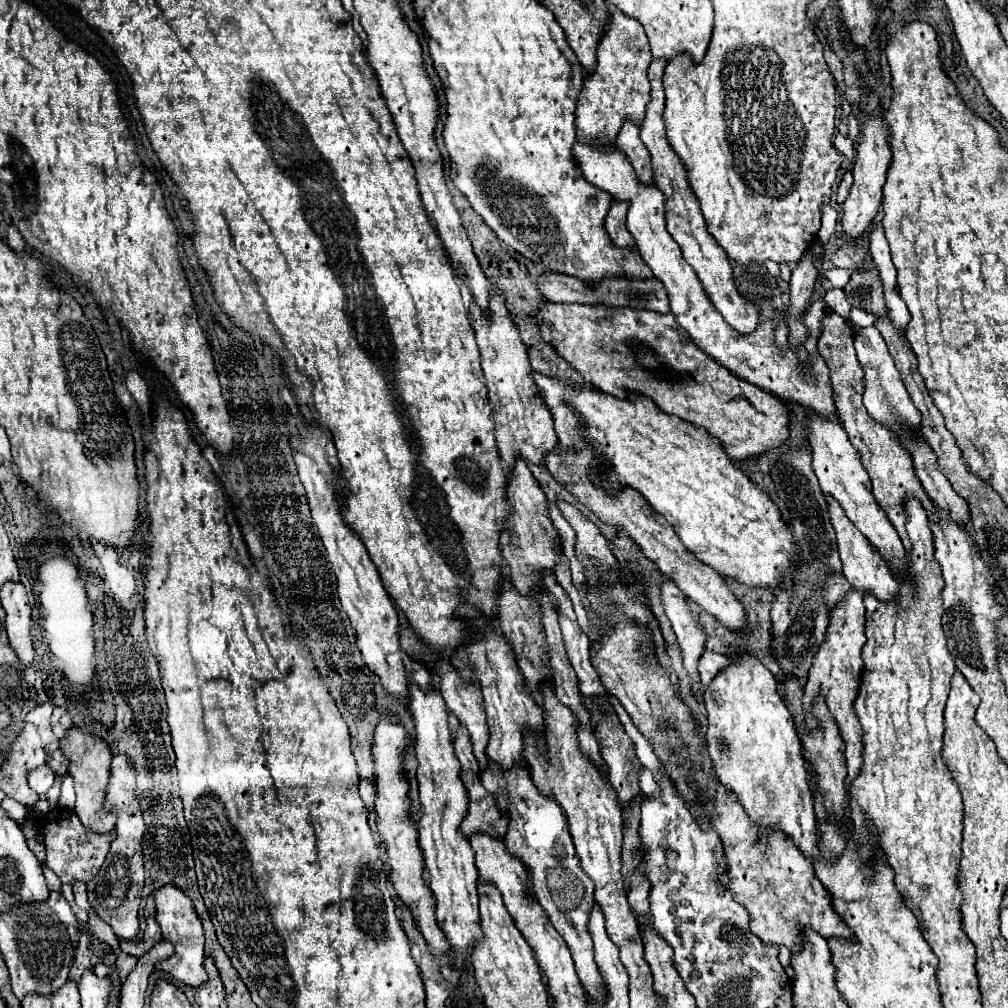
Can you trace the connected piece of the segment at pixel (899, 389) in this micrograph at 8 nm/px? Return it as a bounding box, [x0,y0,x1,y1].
[854,327,920,437]

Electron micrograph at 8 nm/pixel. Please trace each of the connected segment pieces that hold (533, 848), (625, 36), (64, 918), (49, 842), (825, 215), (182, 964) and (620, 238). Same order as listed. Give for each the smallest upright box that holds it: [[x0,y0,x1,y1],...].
[[480,761,602,999],[576,7,652,143],[48,893,80,947],[38,809,116,883],[818,205,836,243],[156,885,208,987],[606,201,636,247]]

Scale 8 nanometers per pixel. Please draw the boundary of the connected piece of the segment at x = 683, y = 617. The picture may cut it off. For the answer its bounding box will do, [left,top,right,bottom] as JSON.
[658,579,706,701]

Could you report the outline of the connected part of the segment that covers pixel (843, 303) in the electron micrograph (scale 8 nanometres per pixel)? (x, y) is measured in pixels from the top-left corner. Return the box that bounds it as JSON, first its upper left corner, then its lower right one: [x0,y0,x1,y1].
[824,289,850,319]

